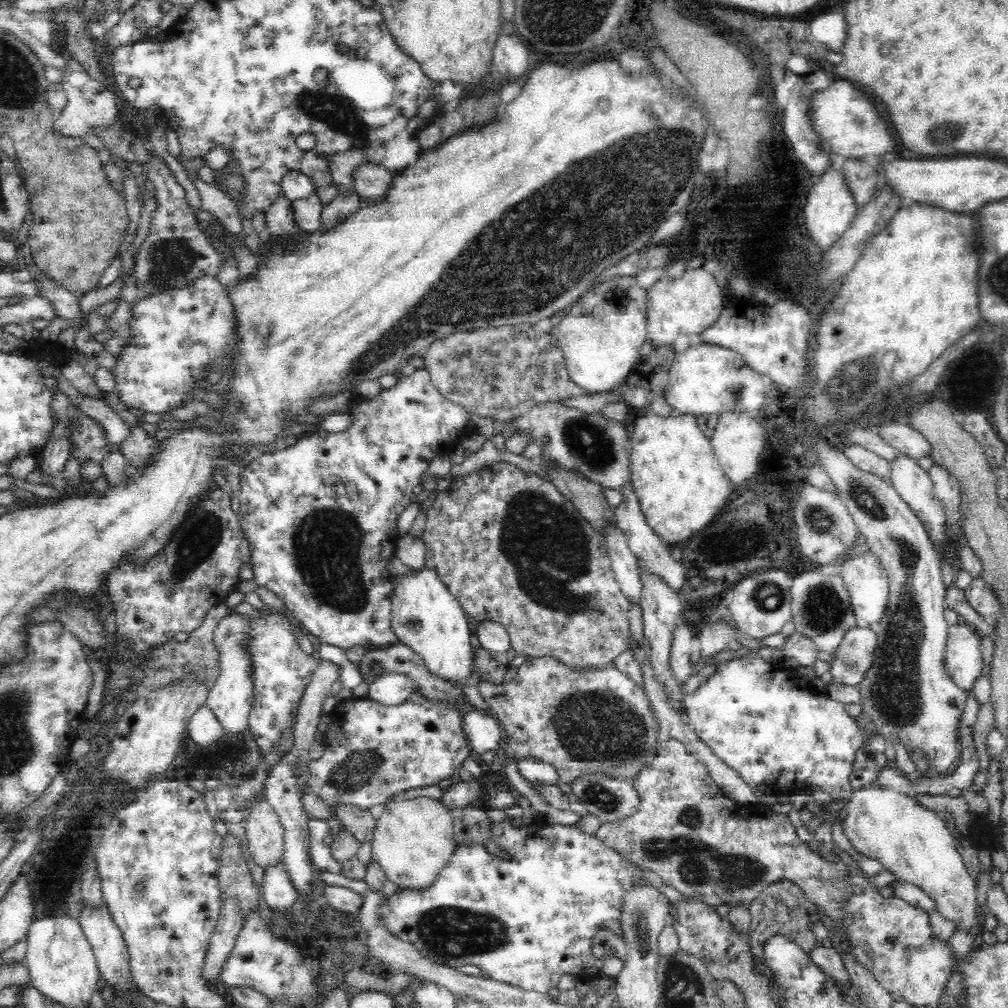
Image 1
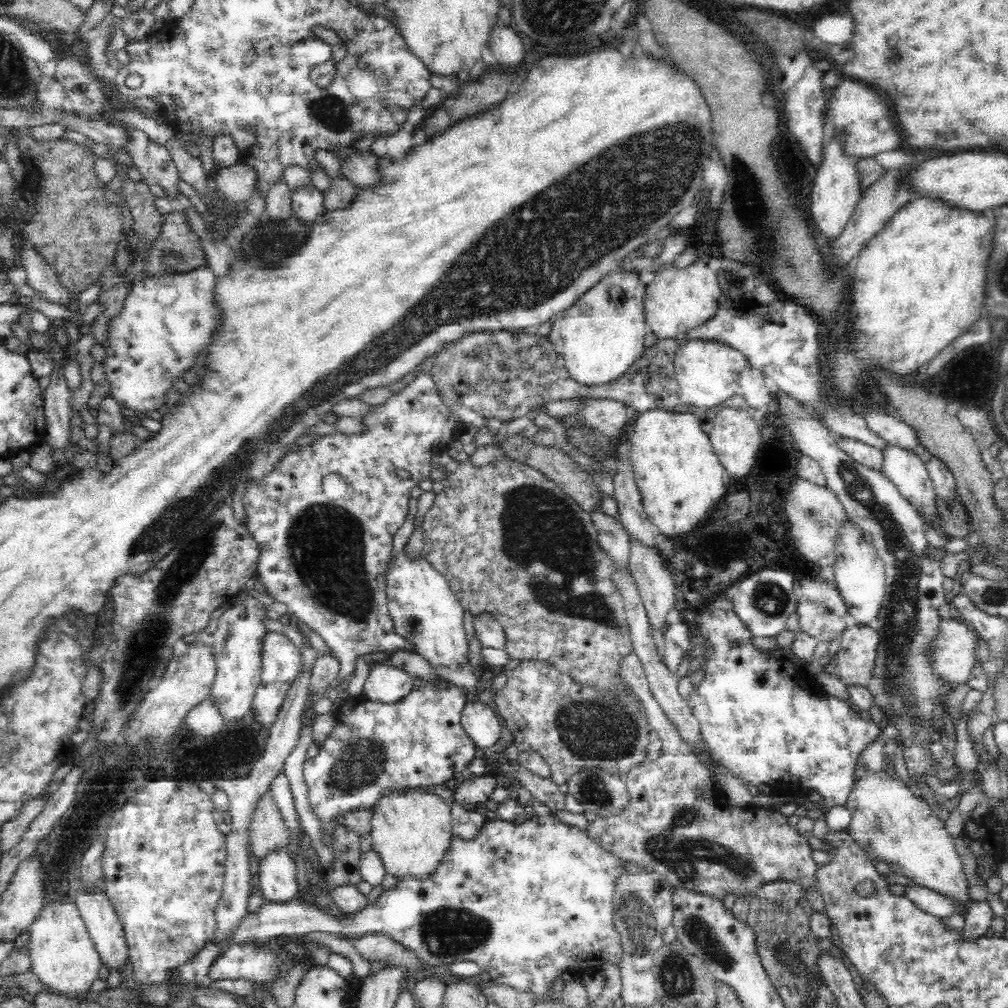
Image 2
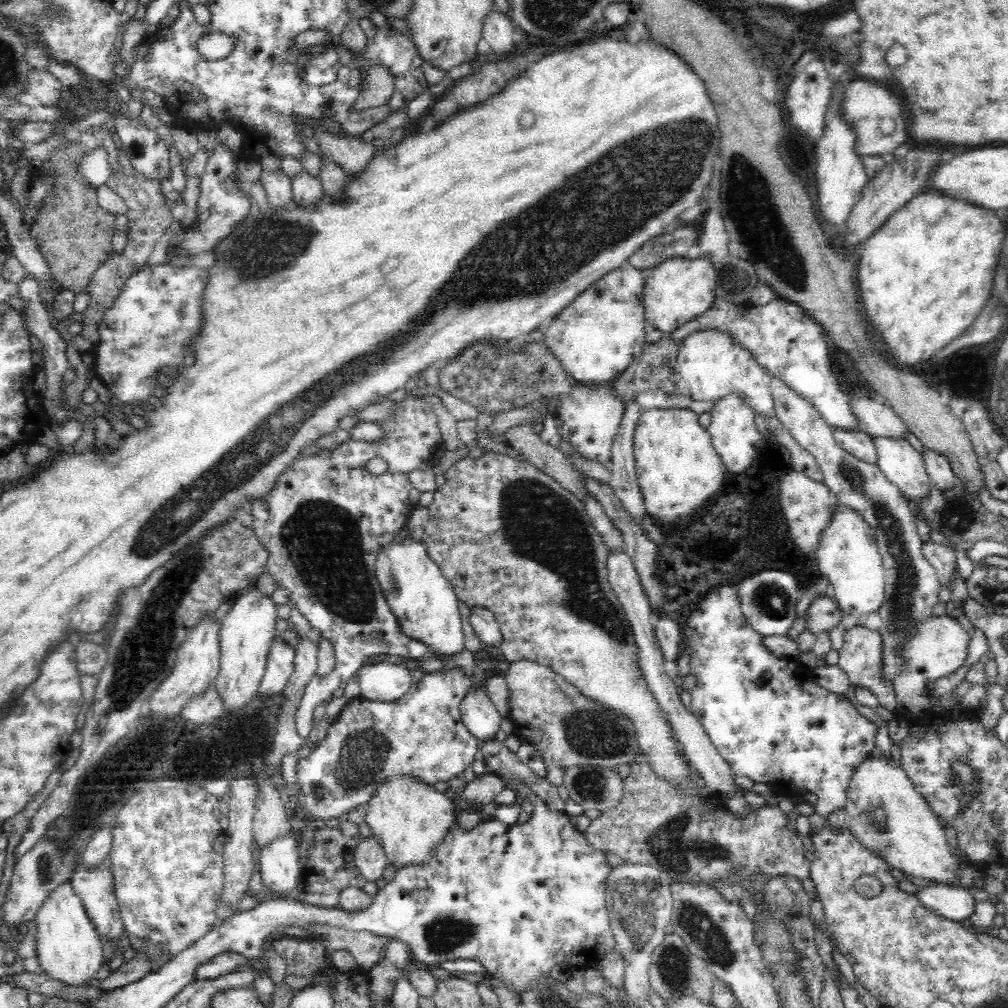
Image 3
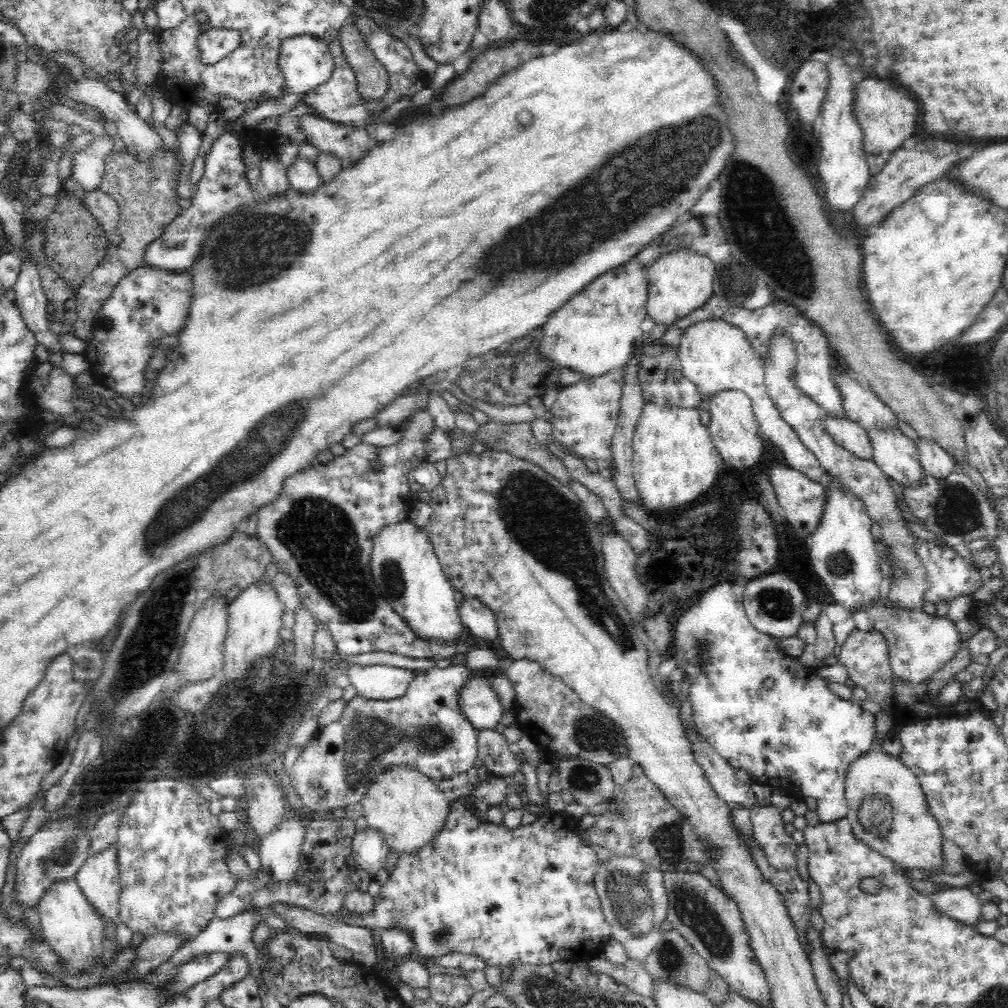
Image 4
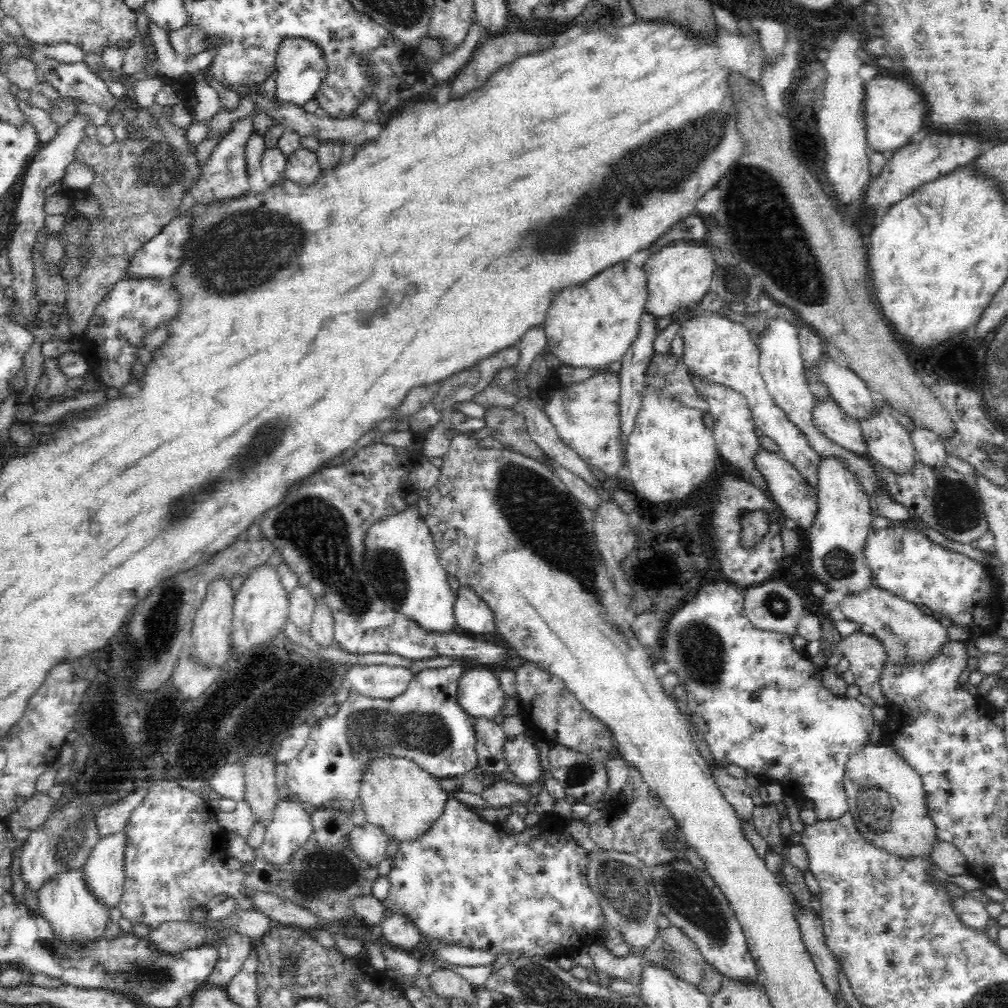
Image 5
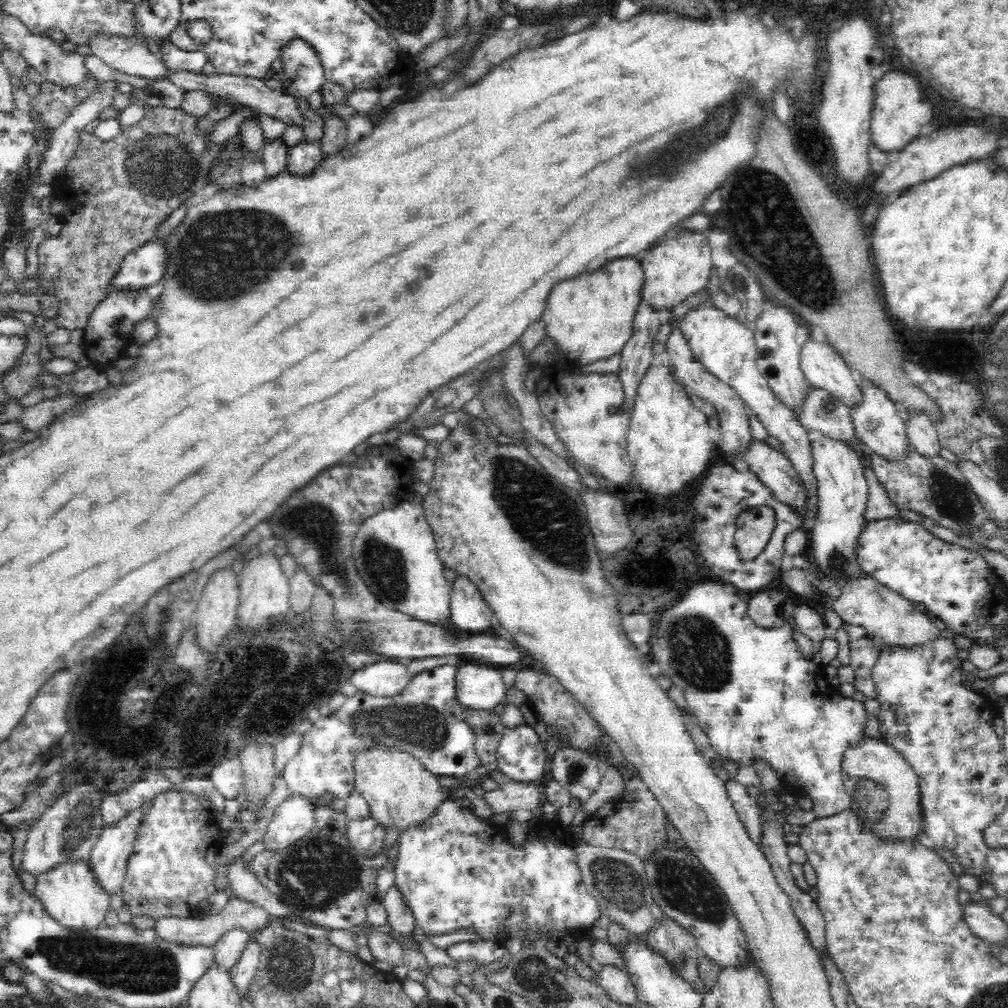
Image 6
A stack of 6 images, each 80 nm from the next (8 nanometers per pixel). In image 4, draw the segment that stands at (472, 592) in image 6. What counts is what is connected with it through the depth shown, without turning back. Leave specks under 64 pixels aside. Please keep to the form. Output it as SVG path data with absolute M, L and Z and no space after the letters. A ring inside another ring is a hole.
M464 599L458 606L461 623L468 627L472 636L482 638L486 642L498 640L499 630L495 614L479 599Z

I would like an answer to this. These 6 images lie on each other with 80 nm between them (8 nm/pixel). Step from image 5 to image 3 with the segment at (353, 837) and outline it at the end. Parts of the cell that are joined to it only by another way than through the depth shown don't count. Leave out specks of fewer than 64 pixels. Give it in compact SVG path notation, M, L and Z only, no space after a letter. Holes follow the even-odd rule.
M370 835L366 840L360 841L356 847L355 863L366 880L376 882L382 878L388 861L379 840Z

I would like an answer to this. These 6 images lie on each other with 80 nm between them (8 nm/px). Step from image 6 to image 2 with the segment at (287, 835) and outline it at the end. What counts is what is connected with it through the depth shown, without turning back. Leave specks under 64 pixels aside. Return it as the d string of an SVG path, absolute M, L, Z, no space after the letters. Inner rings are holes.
M288 847L270 851L259 863L263 898L273 904L295 900L298 893L297 871L292 857L288 855Z

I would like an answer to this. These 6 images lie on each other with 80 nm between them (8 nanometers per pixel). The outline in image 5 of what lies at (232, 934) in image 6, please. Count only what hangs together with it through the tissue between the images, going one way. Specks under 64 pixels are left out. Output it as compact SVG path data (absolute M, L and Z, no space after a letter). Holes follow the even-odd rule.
M236 933L227 939L224 939L218 946L219 959L214 970L208 975L196 990L204 986L223 986L241 973L244 961L247 960L251 949L254 948L250 939L240 933Z

